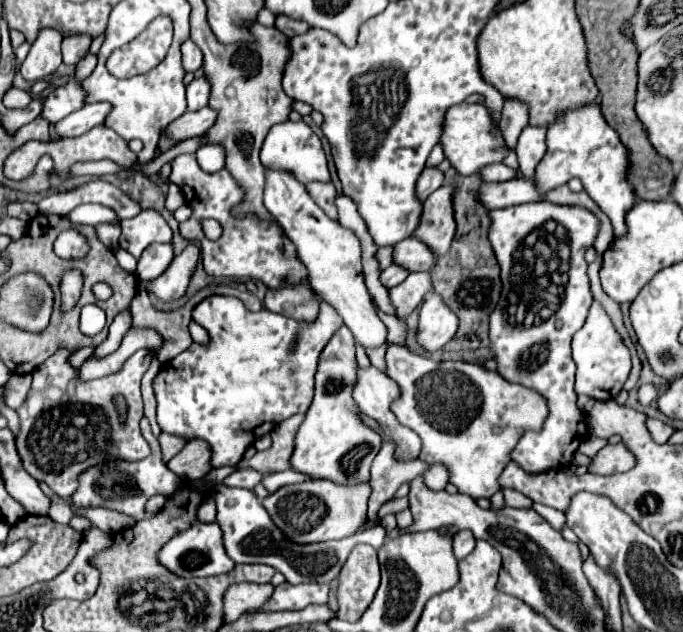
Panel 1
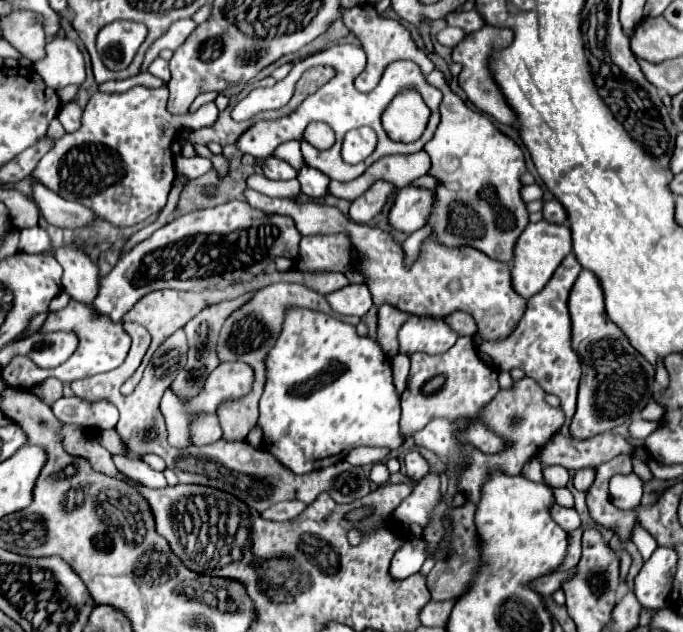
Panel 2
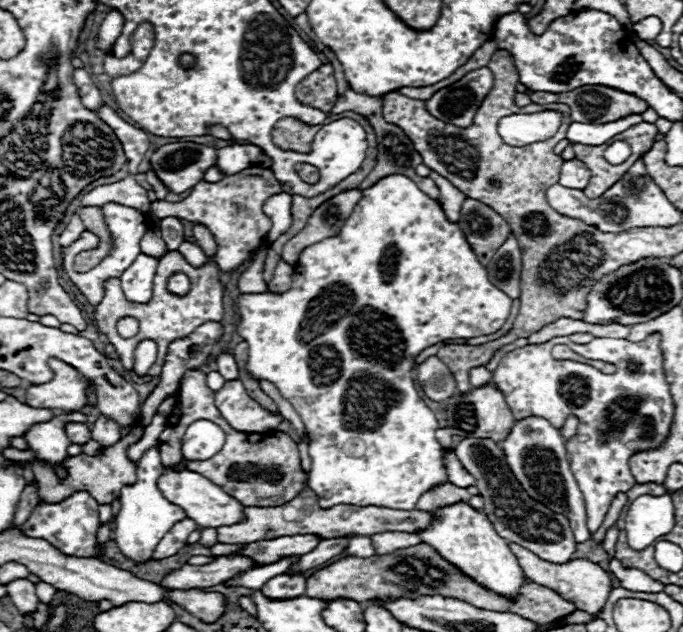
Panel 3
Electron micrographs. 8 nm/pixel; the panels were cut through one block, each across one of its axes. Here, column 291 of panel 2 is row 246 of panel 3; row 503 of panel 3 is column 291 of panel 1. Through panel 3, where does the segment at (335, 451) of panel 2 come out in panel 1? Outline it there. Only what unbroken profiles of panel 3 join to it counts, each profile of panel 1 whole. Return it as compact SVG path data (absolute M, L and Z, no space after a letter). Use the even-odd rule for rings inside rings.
M208 296L208 298L204 298L194 308L192 318L208 332L210 342L208 344L192 344L184 354L178 354L174 360L170 360L162 366L160 374L154 380L154 392L156 392L156 400L158 400L158 424L160 424L162 432L170 432L170 434L176 434L176 436L182 436L182 438L188 438L188 440L194 440L194 438L206 440L212 448L212 466L214 468L228 466L228 464L234 466L242 460L248 446L252 446L258 438L270 434L280 422L288 420L294 414L306 414L306 410L310 408L312 398L314 398L314 374L316 374L316 368L318 368L318 356L322 354L322 350L326 348L330 338L344 326L344 320L340 318L340 314L336 310L332 310L332 306L328 306L328 302L320 302L320 312L318 312L318 318L314 322L298 322L298 320L286 318L282 314L274 314L266 308L262 308L260 312L244 310L244 314L240 314L240 300L232 298L232 296Z

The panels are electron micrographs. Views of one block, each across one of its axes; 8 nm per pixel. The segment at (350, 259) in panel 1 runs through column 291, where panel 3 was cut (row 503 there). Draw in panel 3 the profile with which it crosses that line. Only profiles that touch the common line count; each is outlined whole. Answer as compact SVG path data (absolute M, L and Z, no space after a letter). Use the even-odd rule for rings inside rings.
M166 466L162 476L158 478L158 490L162 492L162 496L166 500L170 500L172 504L184 508L186 516L192 518L198 526L204 526L204 528L228 526L228 524L240 522L244 518L242 516L242 508L244 506L238 500L228 496L220 486L216 486L214 482L210 482L202 474L196 474L196 472L190 472L190 470L176 472L172 466Z

